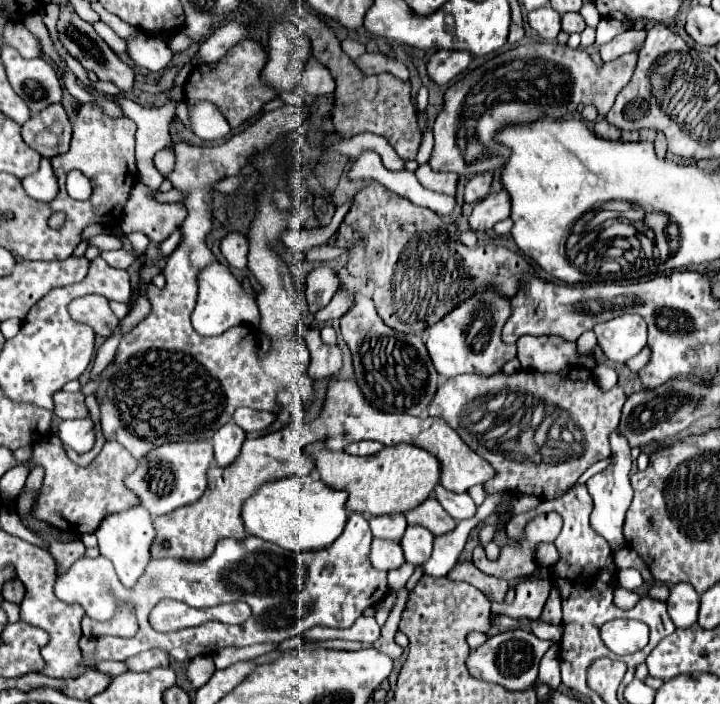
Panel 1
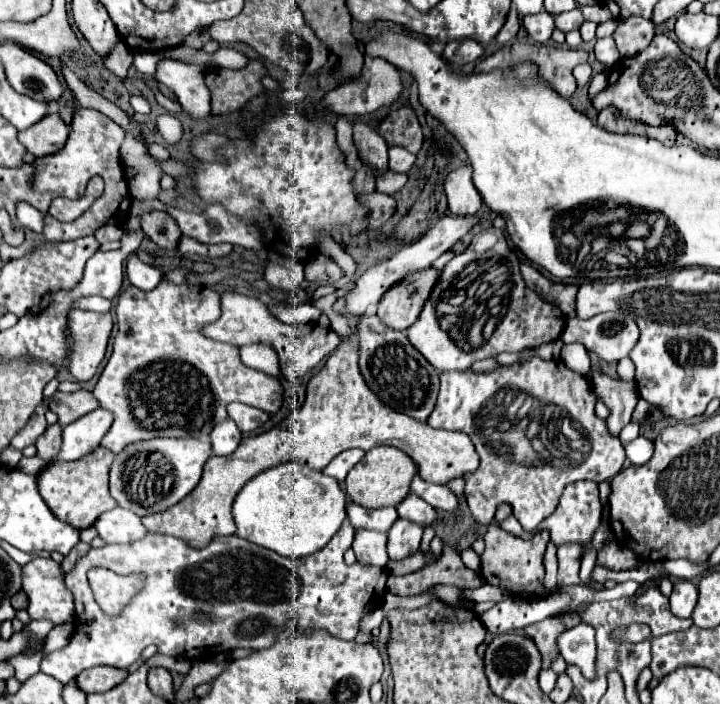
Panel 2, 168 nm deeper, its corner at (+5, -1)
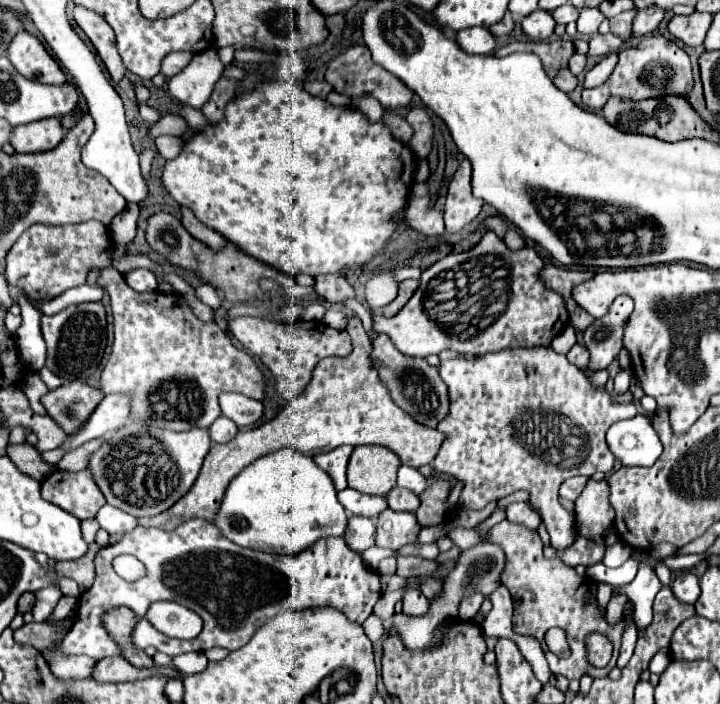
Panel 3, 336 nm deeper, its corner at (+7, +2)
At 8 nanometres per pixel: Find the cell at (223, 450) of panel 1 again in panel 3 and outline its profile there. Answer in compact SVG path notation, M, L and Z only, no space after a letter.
M220 415L212 425L210 425L210 437L212 437L212 443L228 443L236 437L238 433L238 427L236 423L232 423L228 417Z

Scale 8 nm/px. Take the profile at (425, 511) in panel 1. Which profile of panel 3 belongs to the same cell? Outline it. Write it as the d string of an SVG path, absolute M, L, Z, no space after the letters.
M394 487L386 499L388 499L388 507L394 511L414 513L420 507L420 497L408 489L402 489L402 487Z

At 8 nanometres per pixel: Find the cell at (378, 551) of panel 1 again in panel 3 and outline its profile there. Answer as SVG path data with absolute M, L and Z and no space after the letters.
M350 517L348 519L348 531L344 535L344 541L352 551L366 551L374 545L374 535L376 535L376 525L372 519L364 517Z

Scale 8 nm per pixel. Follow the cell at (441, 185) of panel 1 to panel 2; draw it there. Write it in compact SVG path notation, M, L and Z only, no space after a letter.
M384 172L382 176L376 178L376 190L384 194L396 194L408 180L408 174L398 174L398 172Z

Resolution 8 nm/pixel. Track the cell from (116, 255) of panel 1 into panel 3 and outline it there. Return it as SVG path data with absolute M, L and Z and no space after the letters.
M134 269L134 271L128 271L124 275L126 283L134 289L134 291L154 291L158 287L158 281L154 277L154 273L150 269Z

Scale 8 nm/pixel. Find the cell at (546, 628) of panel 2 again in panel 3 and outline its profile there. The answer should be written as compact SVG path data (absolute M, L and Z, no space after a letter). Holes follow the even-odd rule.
M502 521L488 529L488 541L500 545L504 551L504 571L500 575L500 583L508 587L512 599L514 599L514 617L512 617L512 629L518 635L534 635L548 659L550 671L566 675L568 679L578 679L582 673L590 673L592 677L608 677L610 669L616 665L620 652L622 631L626 626L626 619L616 624L616 627L610 627L604 617L600 617L596 609L596 601L584 603L584 595L588 591L588 579L580 577L574 567L564 565L558 559L546 559L542 555L542 541L536 531L526 529L516 523ZM552 627L560 627L566 633L566 641L570 645L572 655L568 659L562 659L554 655L548 645L546 645L546 631ZM592 633L604 635L612 643L613 653L610 663L606 667L594 667L588 663L588 653L586 653L586 637Z

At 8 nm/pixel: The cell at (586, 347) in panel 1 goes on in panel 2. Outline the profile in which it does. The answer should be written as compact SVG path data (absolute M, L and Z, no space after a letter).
M564 344L560 358L574 372L580 372L580 374L588 374L590 372L588 350L582 344Z

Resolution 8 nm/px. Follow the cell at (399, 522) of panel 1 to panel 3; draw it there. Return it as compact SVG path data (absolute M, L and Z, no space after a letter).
M344 489L338 493L338 501L350 515L360 515L360 517L370 517L376 519L386 507L386 497L380 495L364 495L354 489Z

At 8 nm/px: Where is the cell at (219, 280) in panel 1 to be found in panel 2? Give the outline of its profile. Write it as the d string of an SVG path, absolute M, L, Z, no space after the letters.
M226 292L222 296L222 316L216 322L204 326L204 334L212 340L228 342L238 348L246 344L254 344L254 342L270 346L278 354L280 368L288 380L310 374L340 344L340 336L334 334L334 330L322 328L320 324L302 324L302 326L282 324L274 316L270 316L266 304L262 304L256 298L236 294L236 292Z

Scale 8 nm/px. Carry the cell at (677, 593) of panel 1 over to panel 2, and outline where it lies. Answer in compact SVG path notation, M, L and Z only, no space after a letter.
M678 580L670 596L670 610L678 618L690 618L698 600L698 588L690 580Z

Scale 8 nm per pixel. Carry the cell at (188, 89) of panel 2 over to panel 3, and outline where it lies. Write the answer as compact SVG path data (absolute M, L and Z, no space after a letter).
M210 47L208 51L200 51L200 55L196 53L192 63L188 63L178 75L168 81L168 91L176 101L194 109L200 109L208 101L216 81L224 71L224 65L220 63L216 51L216 47Z

